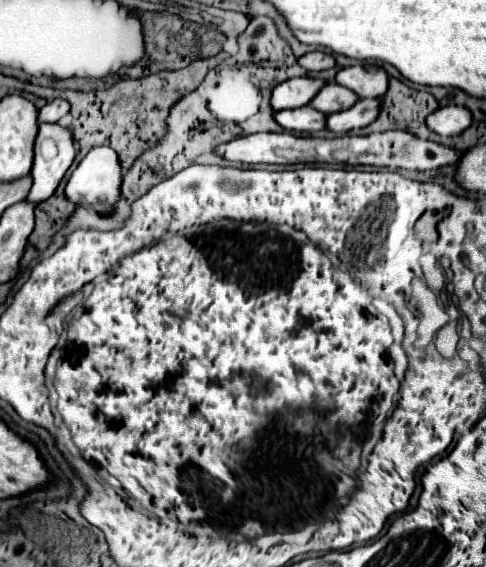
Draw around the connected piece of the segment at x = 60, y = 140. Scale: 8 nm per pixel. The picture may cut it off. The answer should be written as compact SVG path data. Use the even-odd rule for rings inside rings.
M40 125L34 143L34 165L32 165L32 189L26 197L28 203L46 201L60 185L64 173L74 161L74 145L70 129L60 125Z

